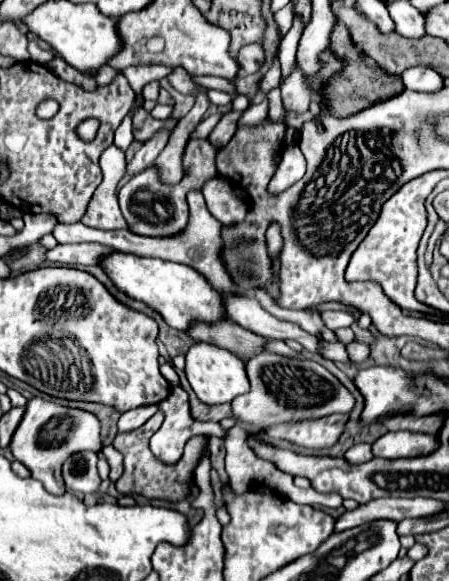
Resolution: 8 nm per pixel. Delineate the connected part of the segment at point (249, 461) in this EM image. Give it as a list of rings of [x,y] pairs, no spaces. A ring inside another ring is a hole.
[[[236,422],[236,426],[226,430],[224,444],[226,444],[226,452],[228,452],[226,454],[226,472],[230,476],[230,484],[236,492],[244,492],[246,488],[250,488],[250,484],[266,484],[266,486],[274,488],[278,494],[284,494],[286,498],[290,498],[298,504],[312,504],[312,506],[320,504],[320,506],[326,506],[326,508],[342,506],[342,496],[340,494],[320,494],[320,492],[310,488],[310,482],[306,478],[294,478],[294,482],[292,482],[292,476],[288,476],[286,472],[280,472],[276,466],[272,466],[266,460],[258,460],[258,456],[246,444],[246,428],[244,428],[242,422]],[[300,488],[308,488],[308,490],[300,490]]]

